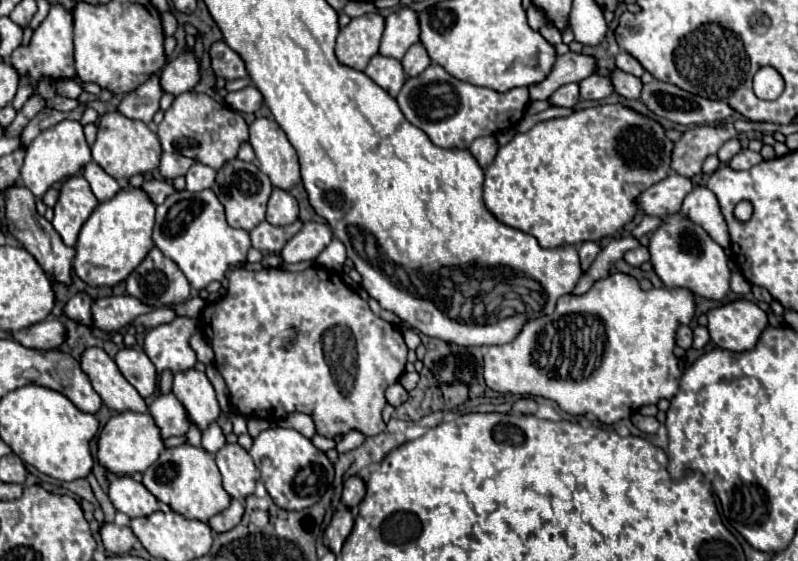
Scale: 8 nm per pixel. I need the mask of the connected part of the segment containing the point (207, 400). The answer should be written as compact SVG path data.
M195 368L177 372L173 380L173 394L185 406L191 422L201 430L219 420L221 408L215 398L213 384L209 382L205 372Z

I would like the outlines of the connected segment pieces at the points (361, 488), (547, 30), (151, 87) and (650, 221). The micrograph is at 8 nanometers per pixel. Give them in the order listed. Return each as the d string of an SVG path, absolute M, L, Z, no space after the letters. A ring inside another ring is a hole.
M349 478L345 482L345 488L343 488L343 496L341 496L341 502L345 508L349 510L355 510L361 502L361 498L365 496L365 484L361 478Z
M545 24L541 30L539 30L545 38L547 38L547 42L551 42L551 44L559 44L561 42L561 32L559 32L559 28L555 26L555 24Z
M151 76L143 86L139 86L121 100L119 112L133 120L151 122L155 112L159 110L161 96L163 96L163 88L159 84L159 76Z
M645 216L643 220L641 220L641 224L631 232L631 235L635 238L639 238L639 236L643 236L643 234L649 234L649 232L653 232L657 226L659 226L659 218L657 216Z

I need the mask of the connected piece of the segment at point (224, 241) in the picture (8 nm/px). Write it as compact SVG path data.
M181 190L171 194L171 198L157 206L153 242L167 258L171 258L179 266L189 284L197 290L203 290L215 280L223 280L229 268L245 262L247 250L251 246L249 232L231 228L227 224L225 208L217 200L213 190L203 190L199 194Z

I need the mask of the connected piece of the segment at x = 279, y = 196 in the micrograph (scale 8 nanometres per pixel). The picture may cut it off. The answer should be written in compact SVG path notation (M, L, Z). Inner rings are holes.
M275 188L269 202L267 202L267 222L273 226L287 226L293 224L299 216L299 206L295 196L287 190Z

